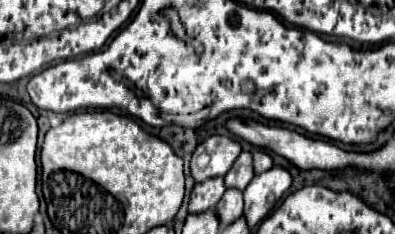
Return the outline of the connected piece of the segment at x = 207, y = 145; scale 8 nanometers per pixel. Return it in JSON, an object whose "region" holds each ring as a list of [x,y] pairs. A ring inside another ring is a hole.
{"region":[[[220,134],[206,138],[192,154],[190,172],[192,172],[194,180],[200,182],[200,180],[206,180],[206,178],[212,178],[212,176],[224,176],[230,170],[230,166],[234,164],[234,160],[238,158],[240,150],[242,148],[234,138],[220,136]],[[202,154],[206,154],[206,158],[208,158],[206,166],[198,162],[198,158]]]}

